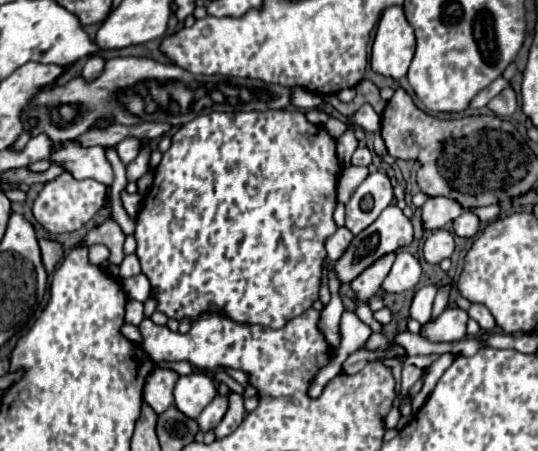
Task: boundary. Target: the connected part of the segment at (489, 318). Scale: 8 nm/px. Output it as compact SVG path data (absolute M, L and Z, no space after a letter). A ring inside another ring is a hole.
M473 303L467 313L469 313L471 319L475 319L481 325L481 331L493 331L495 329L495 319L493 319L493 315L489 313L489 309L485 305Z

